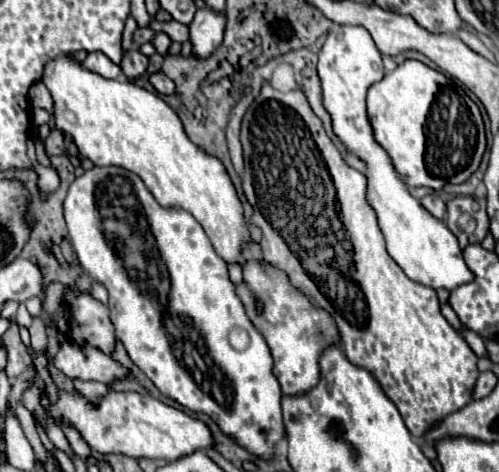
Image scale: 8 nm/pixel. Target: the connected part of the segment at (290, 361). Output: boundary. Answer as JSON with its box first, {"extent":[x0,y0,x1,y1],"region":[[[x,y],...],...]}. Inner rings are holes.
{"extent":[237,262,341,394],"region":[[[249,262],[243,268],[243,282],[237,284],[237,294],[245,304],[247,316],[271,348],[275,362],[273,374],[277,376],[283,394],[303,394],[311,390],[319,382],[319,354],[327,344],[341,344],[331,316],[321,308],[313,308],[311,300],[289,284],[285,272],[269,264],[263,268],[257,262]]]}

